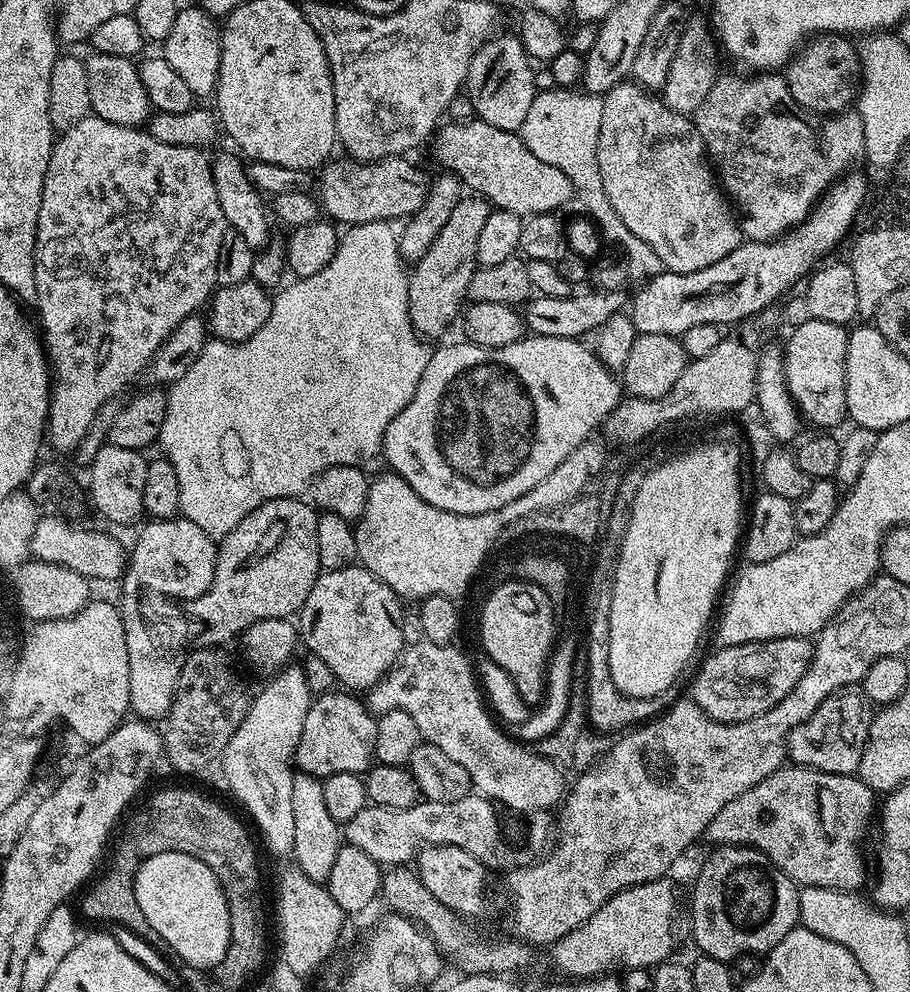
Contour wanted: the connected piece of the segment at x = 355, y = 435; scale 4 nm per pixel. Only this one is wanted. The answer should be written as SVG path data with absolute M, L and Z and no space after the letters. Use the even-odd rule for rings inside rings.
M379 220L378 222L366 222L365 224L353 224L347 229L348 232L339 237L336 245L336 253L334 258L330 258L330 262L326 262L326 266L322 270L318 270L318 274L310 274L309 276L301 276L293 279L291 282L285 283L272 296L272 309L270 310L270 318L266 318L266 326L262 326L262 330L258 330L258 334L254 334L249 340L243 340L237 344L231 344L225 340L209 339L205 344L202 354L198 354L198 358L194 358L194 366L190 366L190 370L186 370L186 374L182 374L182 378L178 378L167 389L166 395L168 401L164 407L164 417L162 418L162 430L160 431L159 447L164 447L163 455L174 466L174 474L178 474L178 494L180 495L180 512L183 519L194 522L194 526L202 526L202 530L206 530L206 534L213 538L223 538L226 534L230 534L230 530L234 530L234 526L238 526L238 522L242 522L242 518L246 518L246 514L250 514L258 506L262 506L268 500L281 500L287 496L300 498L311 489L315 480L326 470L330 470L334 466L354 466L355 468L367 469L367 464L372 464L377 459L381 459L384 451L384 435L386 434L386 426L390 426L392 419L405 408L410 402L410 398L414 398L414 390L418 390L418 382L422 382L422 370L426 370L426 362L430 362L433 349L427 348L425 341L416 335L412 329L410 322L410 314L408 313L408 277L405 261L400 258L400 241L398 232L395 227L387 220Z

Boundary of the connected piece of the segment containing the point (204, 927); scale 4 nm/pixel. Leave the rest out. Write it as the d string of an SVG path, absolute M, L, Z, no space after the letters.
M190 854L180 856L156 856L156 860L148 860L144 864L144 872L140 872L140 904L144 904L144 912L148 912L148 920L192 960L192 964L197 964L201 970L211 970L228 953L230 944L230 914L226 906L226 898L222 894L222 886L218 878L210 870L208 864L198 862Z

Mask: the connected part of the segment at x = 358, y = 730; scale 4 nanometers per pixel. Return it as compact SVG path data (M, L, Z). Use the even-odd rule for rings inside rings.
M333 690L317 695L310 710L302 738L296 747L295 767L303 775L323 778L334 774L364 774L373 767L376 751L377 717L368 711L367 703L348 690Z

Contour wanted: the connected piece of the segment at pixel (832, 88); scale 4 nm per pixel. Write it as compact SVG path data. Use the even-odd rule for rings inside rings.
M835 32L813 36L803 45L802 51L793 56L783 69L784 81L798 106L820 116L847 112L857 103L860 95L860 53L849 37Z

